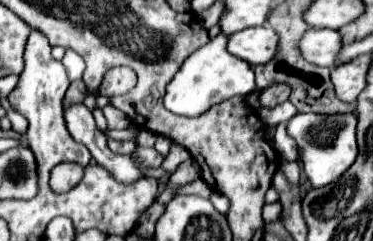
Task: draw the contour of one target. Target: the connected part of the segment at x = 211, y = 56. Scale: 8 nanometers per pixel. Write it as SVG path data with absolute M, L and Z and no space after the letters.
M220 33L210 43L194 51L178 69L178 73L172 77L172 81L166 87L164 95L164 107L176 115L188 115L196 117L206 113L210 107L230 99L232 95L250 95L256 91L254 83L254 69L250 63L242 61L240 57L234 57L228 49L228 35Z

